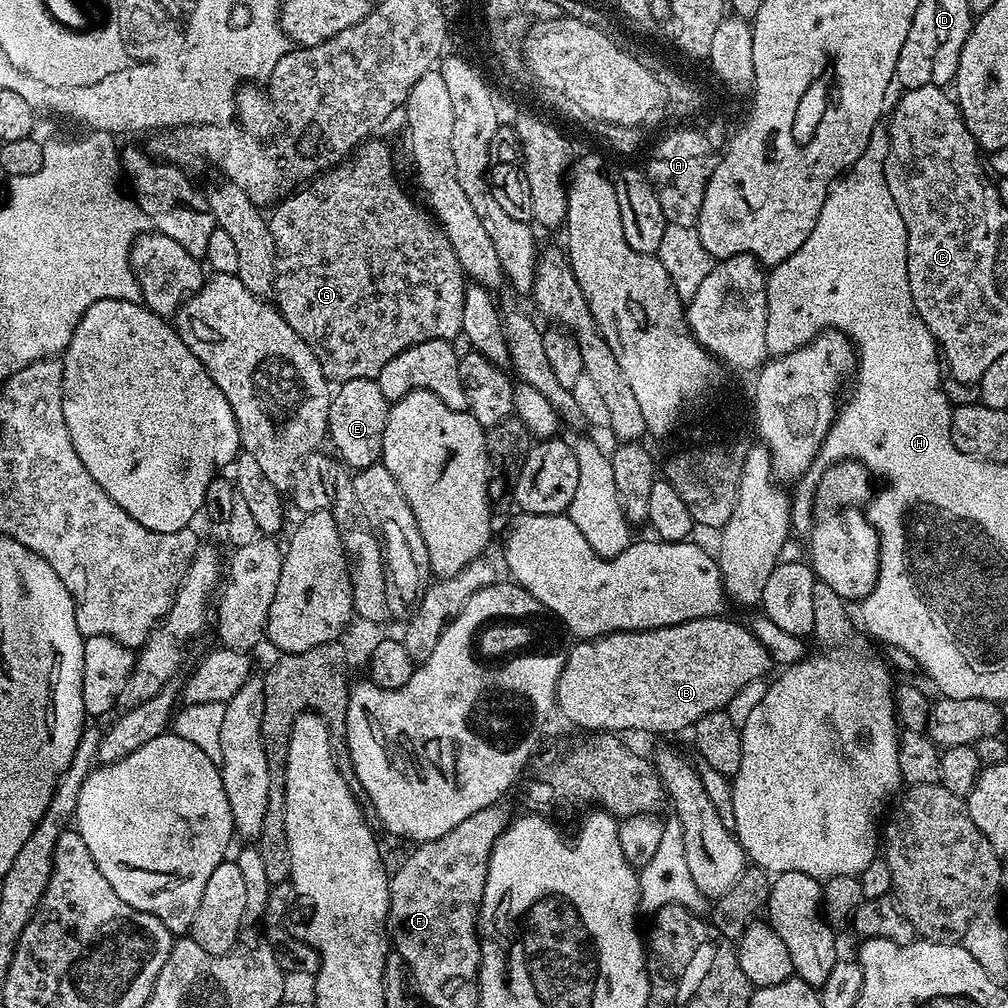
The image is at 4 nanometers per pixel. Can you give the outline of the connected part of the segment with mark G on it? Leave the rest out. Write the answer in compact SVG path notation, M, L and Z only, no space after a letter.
M369 138L359 145L343 162L335 165L331 170L318 176L309 186L301 187L284 197L271 209L268 226L273 234L276 247L276 277L273 280L271 295L276 296L274 307L282 319L289 324L314 350L318 362L322 366L324 375L332 382L343 382L354 378L373 379L402 350L406 350L412 344L421 344L427 340L455 341L455 336L462 333L463 298L466 287L466 275L464 268L458 262L458 254L450 246L439 223L434 222L423 207L416 208L416 204L404 193L398 177L392 173L392 152L377 138Z

